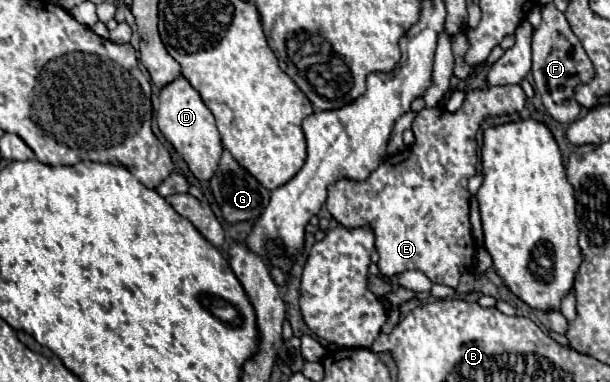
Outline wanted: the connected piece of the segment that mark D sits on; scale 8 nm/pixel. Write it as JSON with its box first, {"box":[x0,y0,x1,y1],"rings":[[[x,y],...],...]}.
{"box":[156,76,222,180],"rings":[[[178,76],[176,80],[172,80],[172,84],[166,84],[164,88],[160,88],[160,108],[156,118],[158,118],[160,132],[176,148],[176,152],[186,160],[192,174],[198,180],[210,180],[222,154],[220,134],[216,130],[212,112],[208,110],[200,94],[192,88],[192,84],[184,76]]]}

